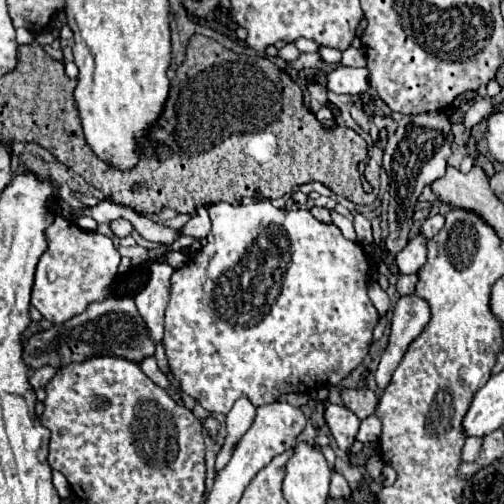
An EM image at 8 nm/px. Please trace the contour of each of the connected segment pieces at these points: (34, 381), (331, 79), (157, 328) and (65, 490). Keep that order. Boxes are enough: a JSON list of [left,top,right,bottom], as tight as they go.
[[29,366,55,390],[327,68,369,94],[135,262,175,342],[51,470,69,498]]

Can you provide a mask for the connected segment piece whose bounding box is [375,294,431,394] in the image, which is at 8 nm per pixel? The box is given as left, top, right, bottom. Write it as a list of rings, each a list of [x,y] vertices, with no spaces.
[[[415,294],[399,298],[391,316],[389,344],[375,372],[377,394],[381,394],[387,388],[395,368],[399,366],[403,354],[407,352],[407,346],[411,344],[411,340],[415,340],[421,334],[423,326],[427,326],[429,316],[431,312],[427,310],[427,302],[423,302],[421,298],[415,298]]]

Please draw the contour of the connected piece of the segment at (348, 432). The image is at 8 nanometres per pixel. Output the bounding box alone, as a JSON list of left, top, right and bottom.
[325,404,359,450]

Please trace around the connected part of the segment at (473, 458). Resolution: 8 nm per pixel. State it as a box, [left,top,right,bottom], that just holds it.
[463,436,483,462]

